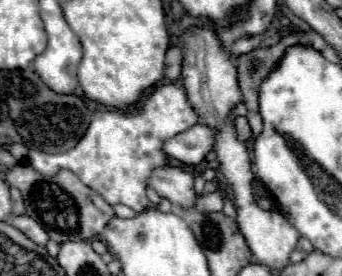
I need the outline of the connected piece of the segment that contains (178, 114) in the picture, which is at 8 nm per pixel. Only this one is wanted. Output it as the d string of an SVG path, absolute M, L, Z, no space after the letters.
M162 84L148 94L140 110L98 110L92 116L86 136L70 150L62 154L46 154L42 150L30 150L26 160L34 170L54 176L58 170L72 170L86 186L98 190L108 204L126 204L136 212L152 208L146 196L146 180L150 170L168 162L162 152L162 142L190 130L198 122L198 114L190 106L186 92L176 84Z

